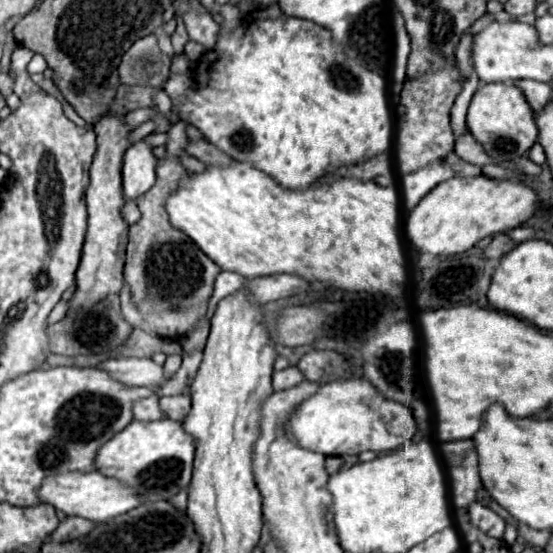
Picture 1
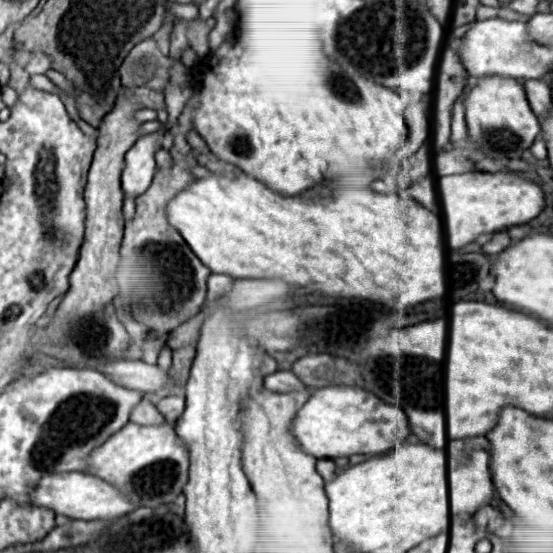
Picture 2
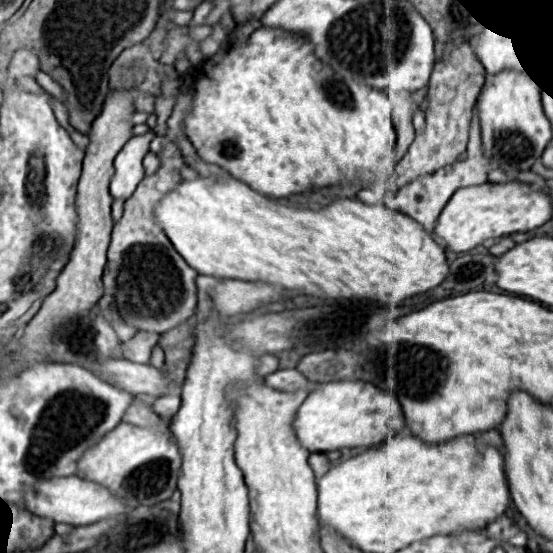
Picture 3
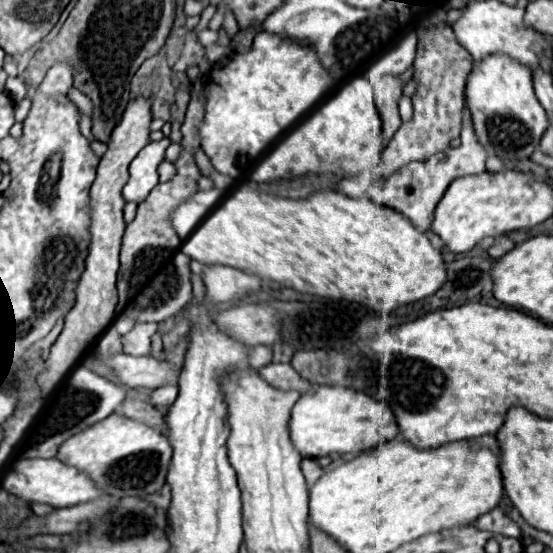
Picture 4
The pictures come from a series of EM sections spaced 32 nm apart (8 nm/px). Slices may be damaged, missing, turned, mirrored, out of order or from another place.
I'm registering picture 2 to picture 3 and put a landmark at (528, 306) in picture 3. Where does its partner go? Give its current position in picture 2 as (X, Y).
(526, 322)

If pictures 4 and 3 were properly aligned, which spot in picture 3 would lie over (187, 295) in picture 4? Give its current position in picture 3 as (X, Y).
(192, 310)

